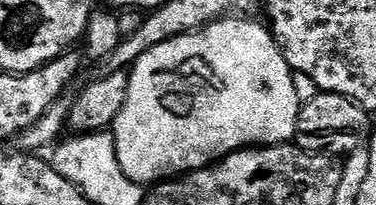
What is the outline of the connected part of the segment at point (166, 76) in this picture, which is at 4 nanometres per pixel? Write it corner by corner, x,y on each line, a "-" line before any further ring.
247,16
221,18
218,22
213,22
201,30
157,44
149,52
145,52
145,56
138,58
134,66
130,67
127,80
127,99
113,127
117,160
121,164
121,172
125,172
125,176
129,176
129,180
147,188
152,184
190,174
192,170
206,170
207,167
215,165
216,162
226,158
228,154
234,154
237,150
260,146
278,146
290,143
294,139
300,107
296,89
293,86
294,73
290,64
285,60
285,56
280,52
279,46
275,43
270,29
262,21
259,23
250,22
251,20

